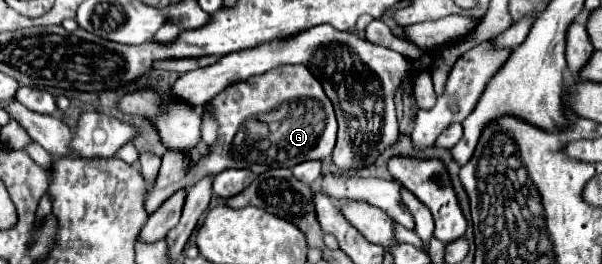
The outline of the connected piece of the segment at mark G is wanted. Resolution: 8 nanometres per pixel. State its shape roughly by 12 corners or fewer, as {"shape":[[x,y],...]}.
{"shape":[[303,65],[213,97],[217,145],[165,153],[145,211],[223,169],[325,159],[337,121]]}

